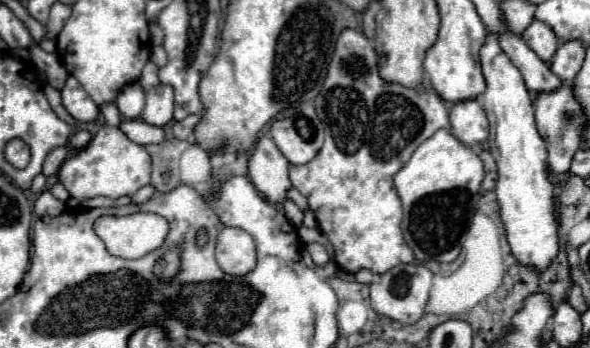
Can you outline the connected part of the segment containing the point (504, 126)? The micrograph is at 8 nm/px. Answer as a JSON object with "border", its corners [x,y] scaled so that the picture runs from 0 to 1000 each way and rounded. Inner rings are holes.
{"border":[[[827,95],[814,135],[824,261],[810,279],[831,348],[831,440],[844,474],[841,566],[871,739],[888,761],[925,773],[946,733],[939,549],[925,486],[925,417],[905,353],[905,307],[878,193],[861,170],[841,95]]]}

